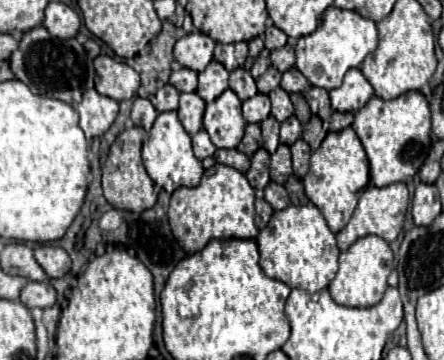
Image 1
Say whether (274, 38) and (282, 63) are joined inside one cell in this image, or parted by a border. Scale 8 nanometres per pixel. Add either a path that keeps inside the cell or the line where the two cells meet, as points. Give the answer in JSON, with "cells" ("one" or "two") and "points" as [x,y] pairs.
{"cells":"two","points":[[271,52],[273,50],[281,49],[282,47],[284,47],[289,38]]}

